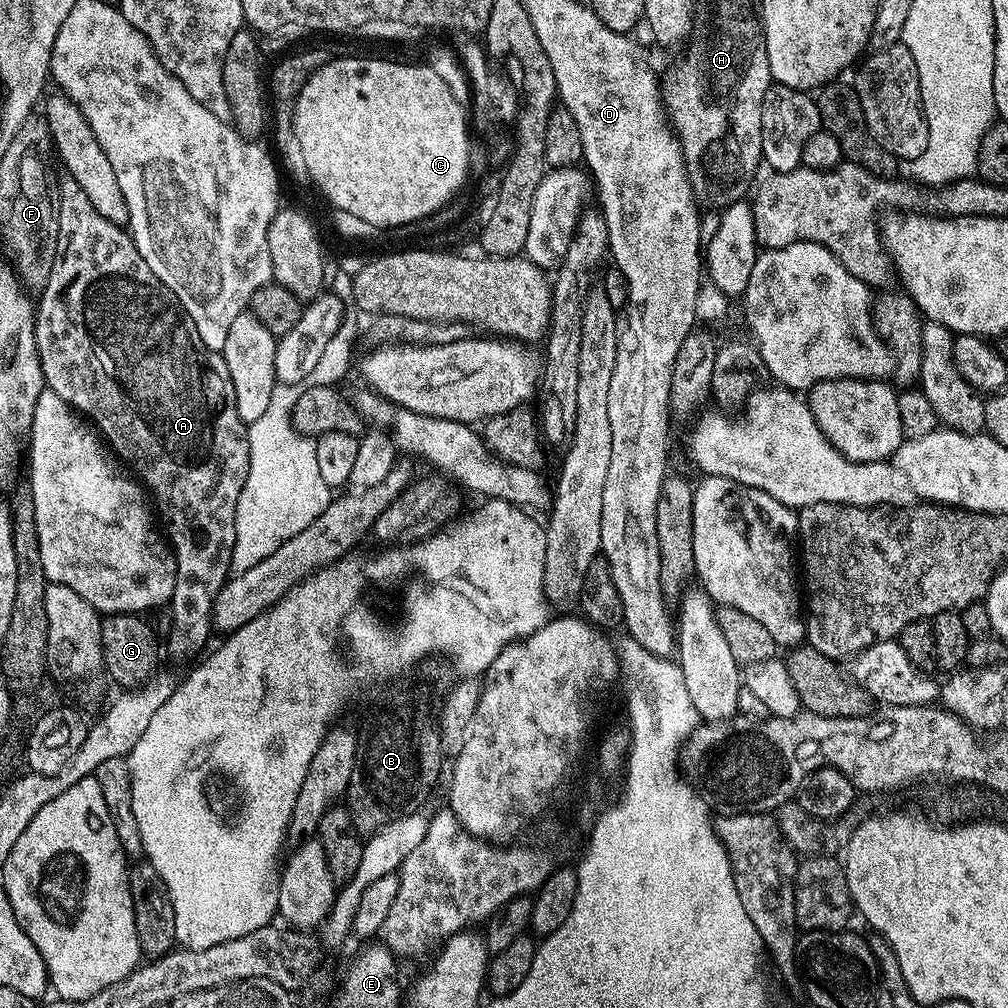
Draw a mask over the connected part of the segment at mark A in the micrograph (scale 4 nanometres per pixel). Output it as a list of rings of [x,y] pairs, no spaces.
[[[66,174],[61,175],[61,180],[55,181],[54,195],[56,198],[56,221],[58,222],[56,253],[54,254],[54,262],[50,266],[50,274],[46,278],[43,288],[39,289],[38,303],[34,308],[36,314],[36,349],[42,366],[44,382],[47,391],[58,394],[58,398],[62,398],[71,408],[76,409],[81,416],[95,425],[108,447],[135,473],[139,483],[150,493],[151,499],[154,501],[155,511],[158,513],[159,523],[162,525],[163,535],[166,537],[172,553],[176,555],[176,581],[174,582],[174,594],[170,601],[172,625],[168,628],[168,652],[174,659],[184,660],[187,656],[194,655],[195,652],[202,651],[201,653],[203,653],[209,647],[209,645],[207,646],[208,635],[213,635],[214,632],[214,613],[218,590],[222,590],[222,586],[228,581],[232,572],[238,498],[242,486],[246,486],[246,478],[250,470],[248,425],[242,422],[242,418],[238,418],[238,402],[234,402],[234,382],[230,382],[230,370],[226,370],[223,355],[210,350],[206,346],[206,342],[202,342],[202,338],[198,338],[198,326],[194,326],[190,314],[186,314],[186,310],[178,302],[176,295],[165,284],[158,282],[154,270],[150,270],[150,266],[146,266],[142,254],[138,254],[138,246],[134,246],[131,235],[121,225],[102,218],[102,214],[98,214],[98,210],[94,210],[90,198],[86,198],[82,186],[78,186],[78,182],[74,182],[74,178],[70,178]]]

